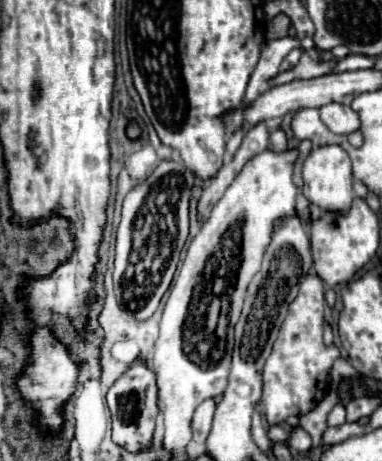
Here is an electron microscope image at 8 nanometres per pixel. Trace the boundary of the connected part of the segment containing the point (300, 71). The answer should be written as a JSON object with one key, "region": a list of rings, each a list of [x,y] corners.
{"region":[[[302,50],[302,56],[300,56],[300,62],[286,70],[286,72],[280,72],[276,78],[272,78],[268,82],[268,86],[276,86],[276,84],[286,84],[286,82],[292,82],[292,80],[308,80],[308,78],[318,78],[322,74],[328,74],[336,68],[336,60],[328,60],[328,62],[316,62],[308,56],[308,52]]]}

